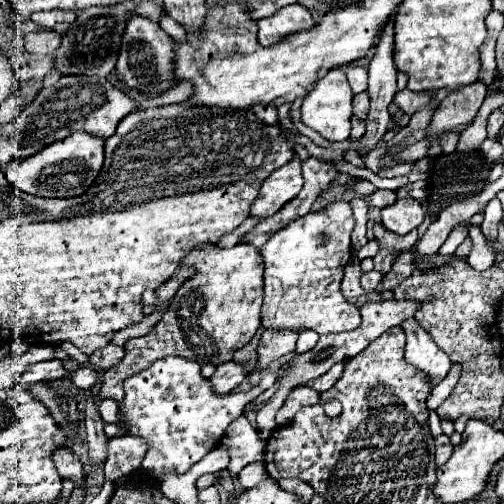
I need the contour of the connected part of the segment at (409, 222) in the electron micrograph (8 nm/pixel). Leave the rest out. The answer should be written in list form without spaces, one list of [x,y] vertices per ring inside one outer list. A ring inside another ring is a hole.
[[[410,197],[398,199],[392,207],[384,207],[380,213],[382,213],[382,225],[398,235],[410,233],[424,221],[424,211],[420,203]]]

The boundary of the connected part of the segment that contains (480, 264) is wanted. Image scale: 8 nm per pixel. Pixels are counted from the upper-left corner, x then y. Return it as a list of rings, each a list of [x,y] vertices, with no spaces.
[[[472,227],[468,237],[472,239],[472,251],[466,257],[466,261],[476,269],[476,271],[486,271],[488,267],[494,265],[496,255],[494,255],[494,247],[484,239],[480,227]]]

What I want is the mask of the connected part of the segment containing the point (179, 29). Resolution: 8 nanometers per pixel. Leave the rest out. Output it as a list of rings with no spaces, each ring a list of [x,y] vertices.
[[[164,15],[160,21],[160,27],[174,39],[174,41],[178,41],[178,43],[186,43],[188,41],[188,33],[186,33],[186,29],[180,25],[180,23],[176,23],[176,21],[172,21],[168,15]]]

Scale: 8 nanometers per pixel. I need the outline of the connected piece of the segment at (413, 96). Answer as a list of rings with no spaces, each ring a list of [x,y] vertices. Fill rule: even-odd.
[[[404,89],[404,91],[396,93],[394,103],[398,103],[402,113],[412,115],[420,105],[426,105],[430,99],[432,99],[432,95],[428,95],[428,93],[412,93],[410,89]]]

